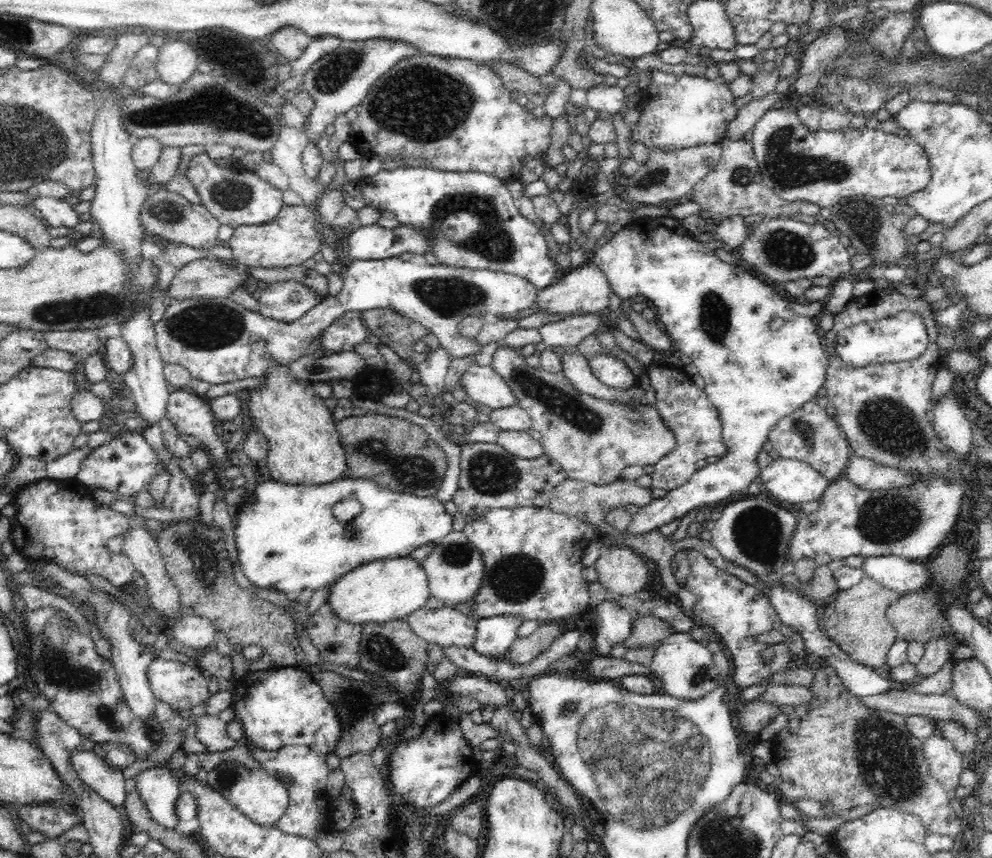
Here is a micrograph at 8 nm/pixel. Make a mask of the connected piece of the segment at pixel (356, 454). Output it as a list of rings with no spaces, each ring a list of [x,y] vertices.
[[[368,413],[365,416],[350,416],[340,420],[336,422],[336,429],[339,430],[340,442],[347,457],[344,478],[372,480],[382,488],[414,496],[432,496],[438,492],[447,470],[448,460],[446,454],[418,424],[412,424],[396,416]]]

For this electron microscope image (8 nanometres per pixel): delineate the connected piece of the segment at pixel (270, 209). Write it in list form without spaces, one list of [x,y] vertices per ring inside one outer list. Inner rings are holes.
[[[200,153],[194,155],[187,166],[187,177],[200,194],[201,204],[220,224],[228,224],[234,228],[240,225],[266,224],[278,216],[284,204],[283,191],[273,188],[253,169],[248,169],[250,167],[243,162],[245,159],[238,159],[229,168],[223,168],[208,153]]]

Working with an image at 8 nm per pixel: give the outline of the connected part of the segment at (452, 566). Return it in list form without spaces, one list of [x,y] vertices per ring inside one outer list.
[[[450,532],[444,539],[437,542],[436,548],[422,563],[427,572],[428,587],[431,595],[443,602],[444,606],[456,608],[460,602],[474,600],[480,588],[486,582],[487,569],[480,550],[470,542],[463,532]]]

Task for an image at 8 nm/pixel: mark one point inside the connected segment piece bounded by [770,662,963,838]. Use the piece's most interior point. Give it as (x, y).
(835, 749)

